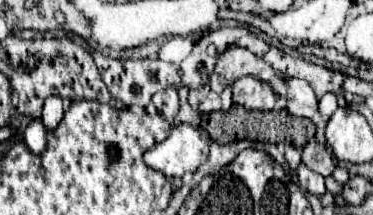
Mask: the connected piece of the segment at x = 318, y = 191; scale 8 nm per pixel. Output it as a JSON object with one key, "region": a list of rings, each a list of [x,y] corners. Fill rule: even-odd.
{"region":[[[300,164],[300,166],[298,166],[296,174],[298,174],[298,184],[300,184],[300,188],[302,188],[302,190],[306,190],[306,192],[310,192],[310,194],[316,194],[316,196],[322,196],[322,194],[326,192],[324,176],[320,176],[320,174],[312,172],[312,170],[310,170],[310,168],[306,168],[304,164]]]}

